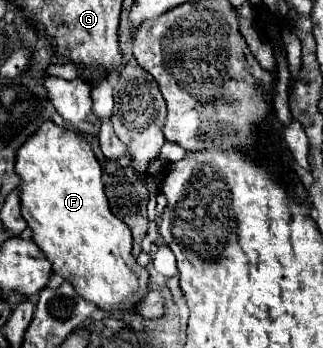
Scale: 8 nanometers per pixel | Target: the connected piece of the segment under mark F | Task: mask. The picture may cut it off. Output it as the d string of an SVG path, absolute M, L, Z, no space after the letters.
M44 121L40 129L16 151L16 175L20 177L20 211L32 229L34 243L62 275L86 299L108 313L130 311L148 291L148 271L132 255L132 233L124 221L112 215L104 195L102 169L90 143L74 129L62 129Z

